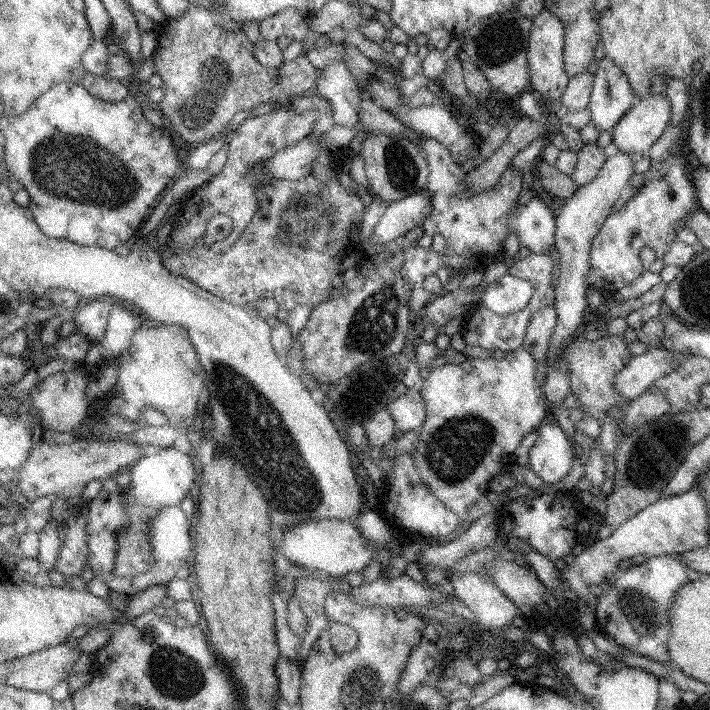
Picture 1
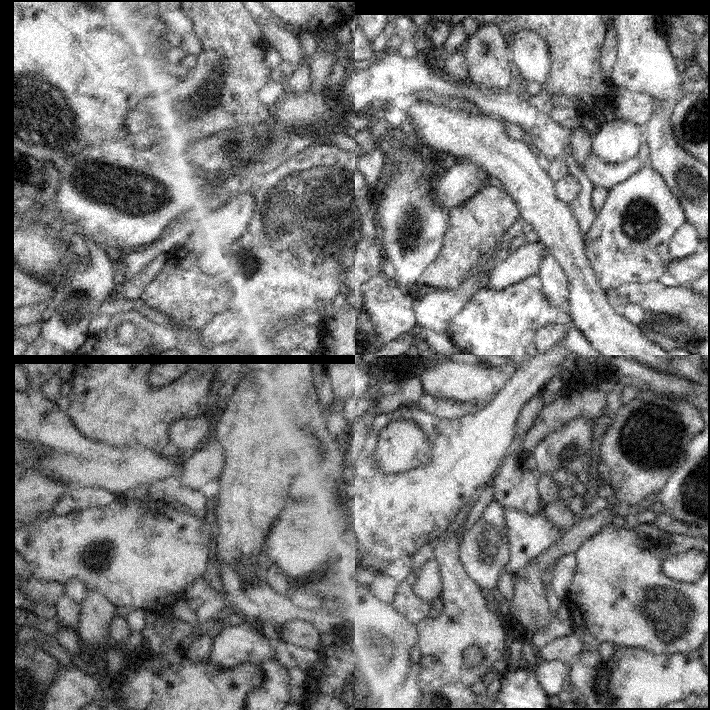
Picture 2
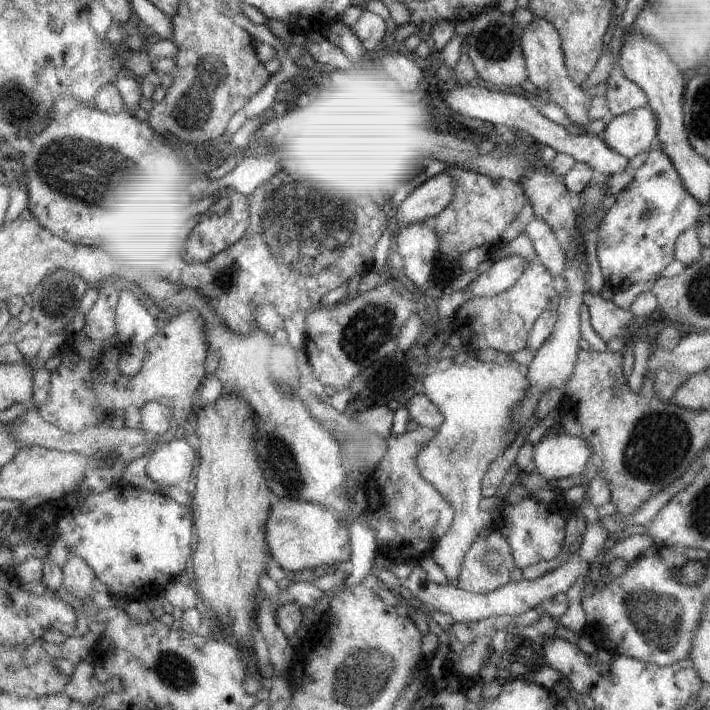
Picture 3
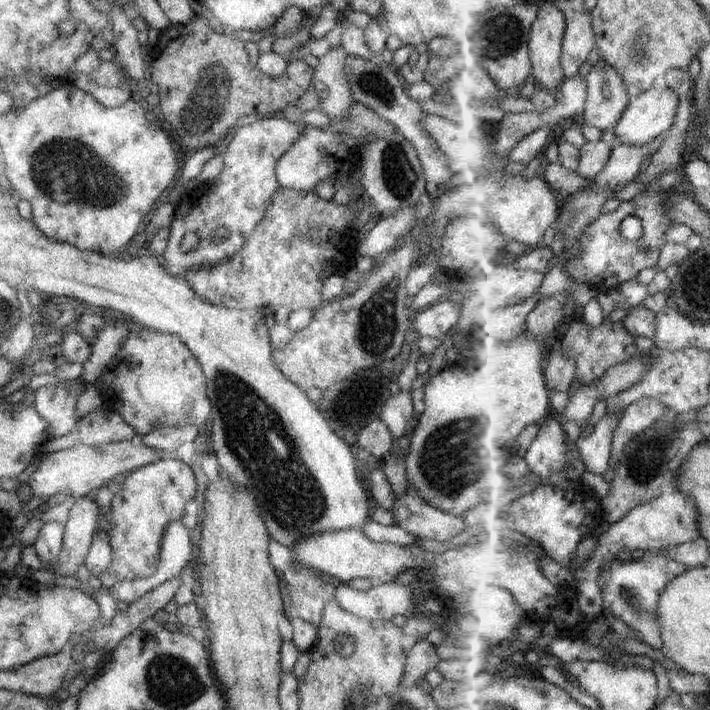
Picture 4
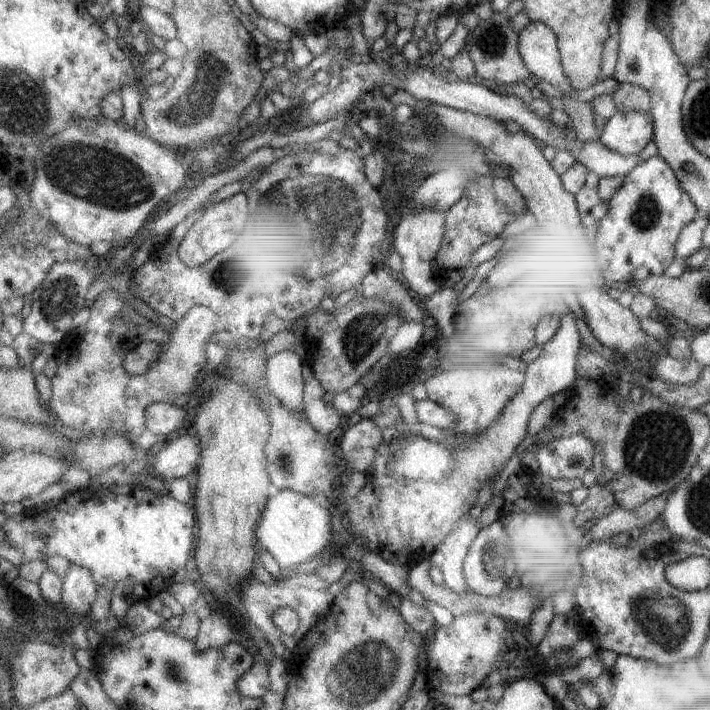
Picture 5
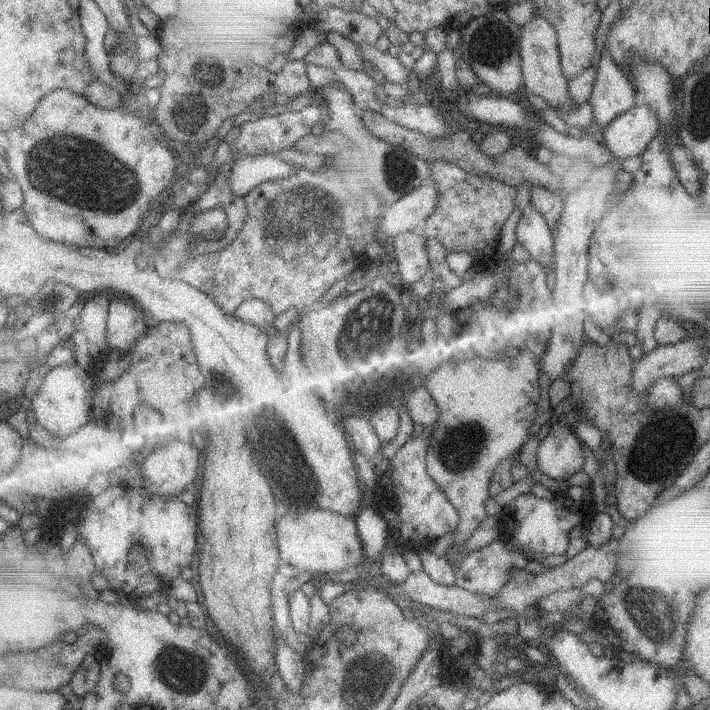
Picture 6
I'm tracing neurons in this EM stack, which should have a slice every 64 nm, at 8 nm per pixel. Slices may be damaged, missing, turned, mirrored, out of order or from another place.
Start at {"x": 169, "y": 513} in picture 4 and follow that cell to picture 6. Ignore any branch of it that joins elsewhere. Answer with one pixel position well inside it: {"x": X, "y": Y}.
{"x": 168, "y": 473}

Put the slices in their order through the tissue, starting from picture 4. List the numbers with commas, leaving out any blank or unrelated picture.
4, 1, 6, 3, 5, 2

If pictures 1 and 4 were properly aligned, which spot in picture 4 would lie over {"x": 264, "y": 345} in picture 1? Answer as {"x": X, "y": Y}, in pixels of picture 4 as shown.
{"x": 264, "y": 350}

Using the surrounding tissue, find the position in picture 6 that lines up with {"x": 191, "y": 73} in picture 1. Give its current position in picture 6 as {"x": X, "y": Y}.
{"x": 186, "y": 75}

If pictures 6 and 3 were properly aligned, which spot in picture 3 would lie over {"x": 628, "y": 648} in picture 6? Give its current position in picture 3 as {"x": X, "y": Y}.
{"x": 623, "y": 650}

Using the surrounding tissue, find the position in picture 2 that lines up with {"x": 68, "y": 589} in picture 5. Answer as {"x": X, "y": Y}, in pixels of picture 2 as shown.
{"x": 85, "y": 604}

